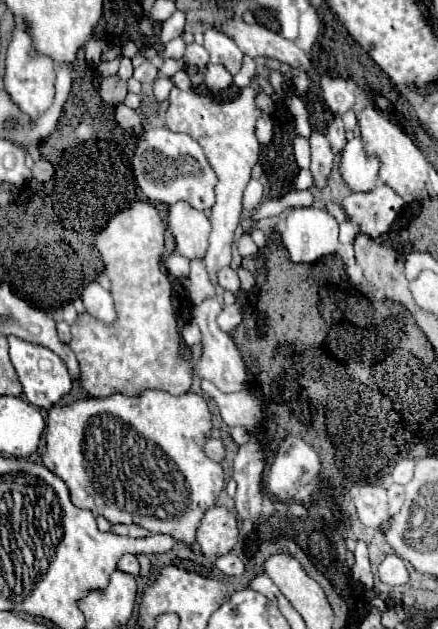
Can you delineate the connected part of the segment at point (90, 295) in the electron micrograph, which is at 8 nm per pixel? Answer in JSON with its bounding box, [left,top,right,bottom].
[82,280,116,322]

